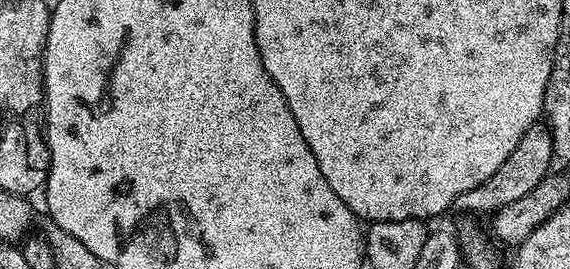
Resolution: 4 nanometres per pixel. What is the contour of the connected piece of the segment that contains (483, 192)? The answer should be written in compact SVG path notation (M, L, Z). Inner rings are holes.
M535 124L528 128L528 132L524 132L524 136L520 136L520 144L516 144L512 156L508 156L508 160L504 160L504 164L500 164L500 168L496 168L496 172L492 172L492 176L484 180L484 184L472 188L472 192L461 194L454 201L453 209L462 214L492 216L497 210L504 208L504 204L512 204L528 196L528 192L532 192L532 188L536 188L536 184L540 184L540 180L551 173L550 162L554 161L554 145L549 129L545 125Z

